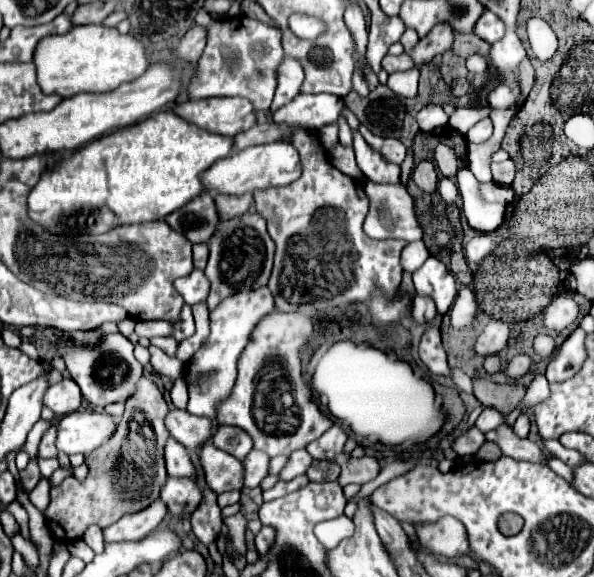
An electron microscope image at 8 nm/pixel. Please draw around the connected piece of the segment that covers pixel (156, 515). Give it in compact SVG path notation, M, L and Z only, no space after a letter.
M158 498L148 508L134 512L134 514L126 514L116 524L104 528L104 542L112 544L112 542L142 540L152 530L158 528L158 524L162 522L164 516L166 516L166 504Z

